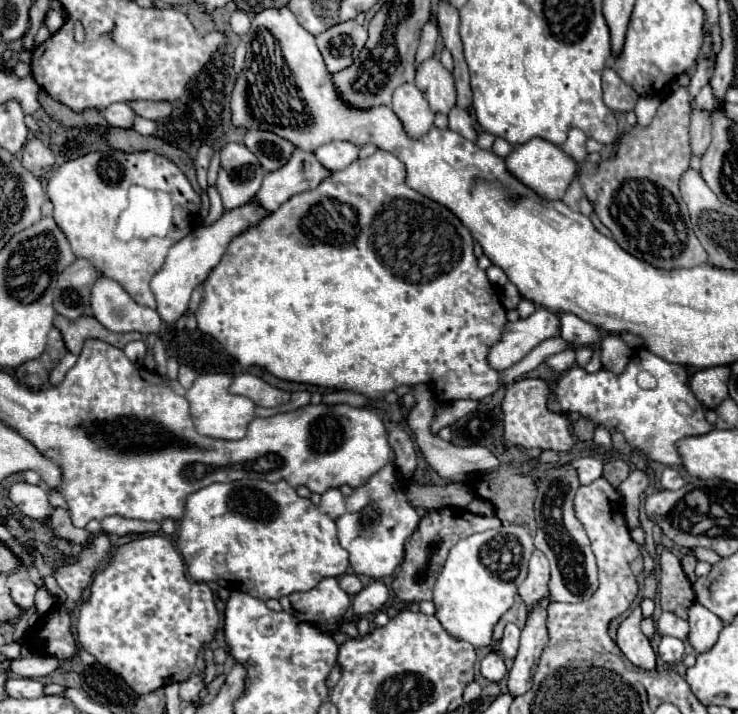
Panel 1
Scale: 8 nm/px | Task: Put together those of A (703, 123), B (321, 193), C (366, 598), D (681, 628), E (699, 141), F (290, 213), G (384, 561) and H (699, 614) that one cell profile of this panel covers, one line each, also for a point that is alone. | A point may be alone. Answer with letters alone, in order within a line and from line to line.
A E
B F
C
D
G
H

